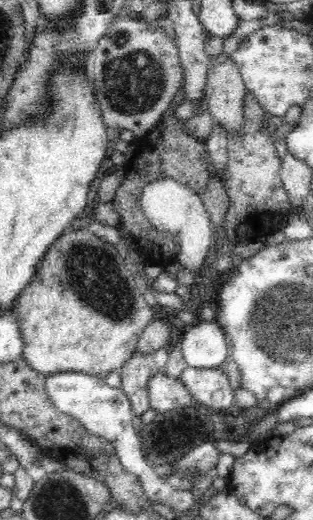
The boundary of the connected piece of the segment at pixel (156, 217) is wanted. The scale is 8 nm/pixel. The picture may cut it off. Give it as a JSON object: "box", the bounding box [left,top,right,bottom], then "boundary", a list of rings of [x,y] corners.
{"box":[139,177,213,276],"boundary":[[[164,177],[144,186],[139,203],[144,216],[159,231],[174,235],[177,261],[180,262],[182,267],[194,271],[194,276],[196,276],[204,268],[205,256],[213,242],[210,215],[204,207],[202,197],[187,186],[180,184],[177,180]]]}

